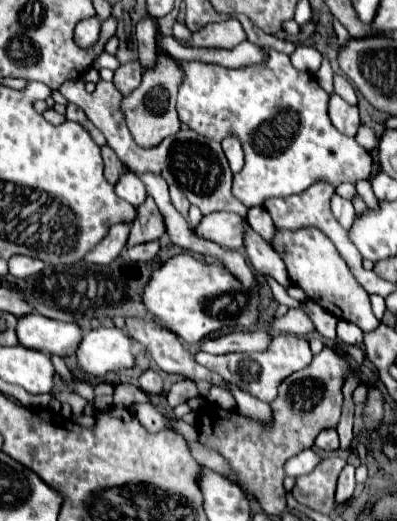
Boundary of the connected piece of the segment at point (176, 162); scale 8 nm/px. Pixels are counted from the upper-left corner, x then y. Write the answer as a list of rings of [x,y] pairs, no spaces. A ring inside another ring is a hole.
[[[69,80],[65,82],[59,92],[73,104],[77,104],[79,108],[83,108],[83,112],[87,114],[87,118],[103,132],[107,144],[115,150],[115,154],[121,158],[121,162],[133,170],[133,172],[155,172],[161,174],[169,186],[177,186],[191,204],[199,206],[199,210],[205,212],[217,212],[217,210],[225,210],[225,212],[233,212],[239,214],[245,222],[247,218],[247,208],[231,194],[231,180],[233,180],[233,172],[229,170],[229,162],[225,162],[225,154],[219,142],[209,140],[207,138],[189,130],[189,128],[181,128],[177,134],[171,134],[169,138],[163,138],[161,144],[153,146],[153,148],[141,148],[137,146],[137,142],[133,142],[133,136],[129,134],[129,128],[125,126],[125,116],[121,114],[121,92],[115,88],[113,82],[99,82],[93,94],[87,94],[83,88],[83,80]]]

